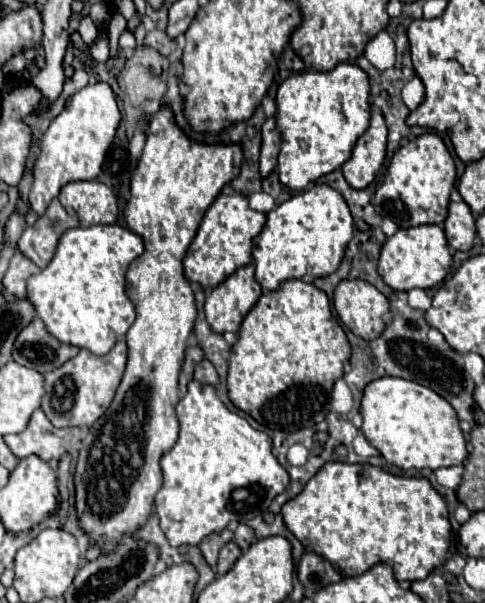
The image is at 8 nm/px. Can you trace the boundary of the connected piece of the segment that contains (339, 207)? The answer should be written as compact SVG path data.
M315 184L311 190L303 190L275 210L267 214L267 222L263 232L253 240L253 262L255 262L255 280L261 284L263 290L279 290L283 282L301 278L313 280L321 276L329 276L337 270L339 262L343 260L345 248L353 236L353 218L351 212L337 190L327 184Z

